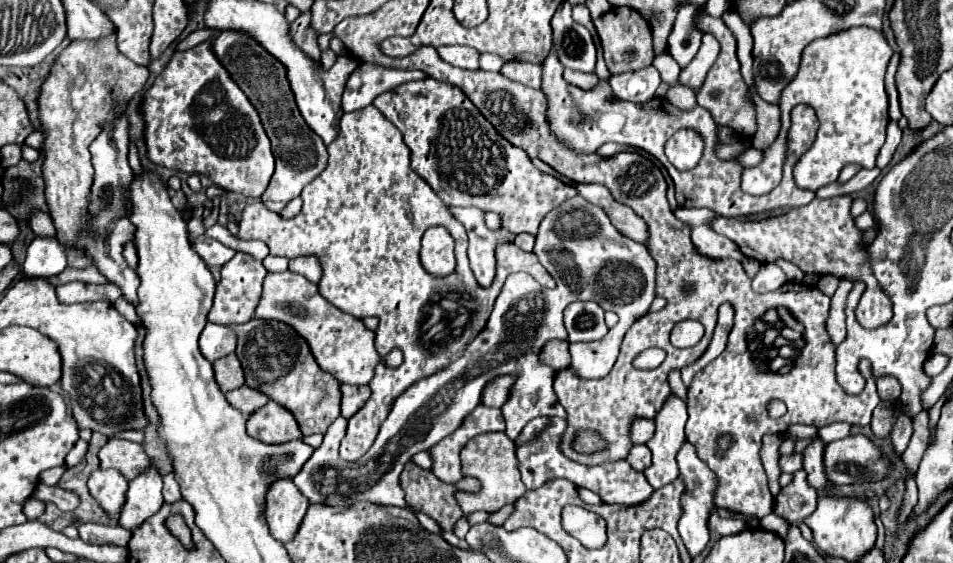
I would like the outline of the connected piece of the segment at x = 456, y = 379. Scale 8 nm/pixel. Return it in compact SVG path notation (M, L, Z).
M576 194L542 220L536 234L534 254L556 280L556 288L542 287L525 272L511 274L504 283L484 330L466 346L458 360L414 382L402 392L402 396L396 398L388 420L382 424L366 456L356 462L342 462L332 446L314 450L312 458L294 478L296 488L310 500L310 504L326 504L336 508L348 508L356 502L406 506L404 490L398 484L404 464L416 452L430 450L436 442L446 438L462 424L464 416L476 408L488 376L510 374L516 378L508 400L500 408L506 422L504 432L510 440L520 434L526 422L536 417L558 416L566 420L568 414L552 390L554 370L540 364L538 354L550 338L566 338L562 312L570 302L596 300L604 310L614 310L620 316L620 322L609 329L602 340L570 344L570 368L576 372L576 376L598 380L610 372L618 358L626 330L646 314L654 300L656 264L646 246L622 236L610 224L610 218L602 212L602 208L582 200L582 196Z

